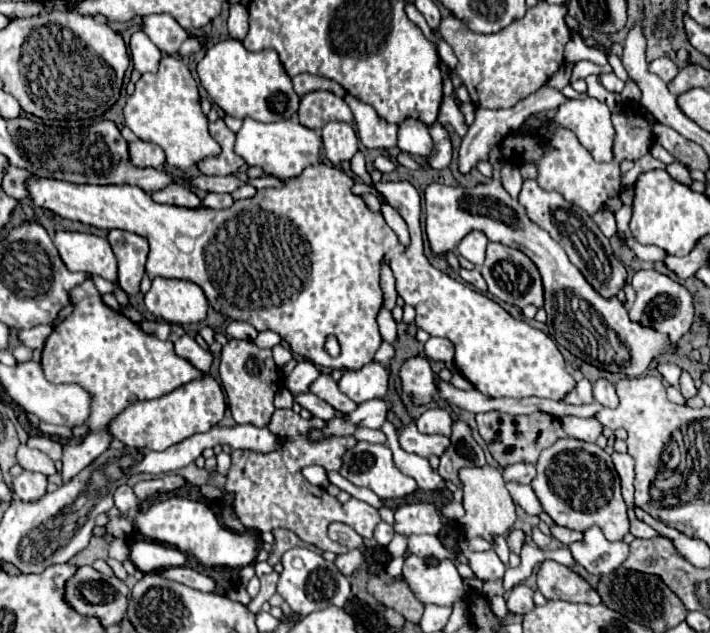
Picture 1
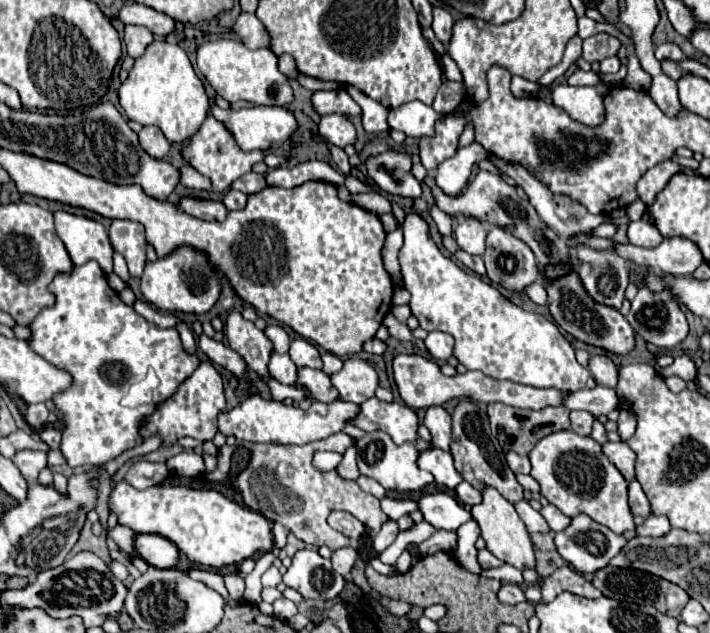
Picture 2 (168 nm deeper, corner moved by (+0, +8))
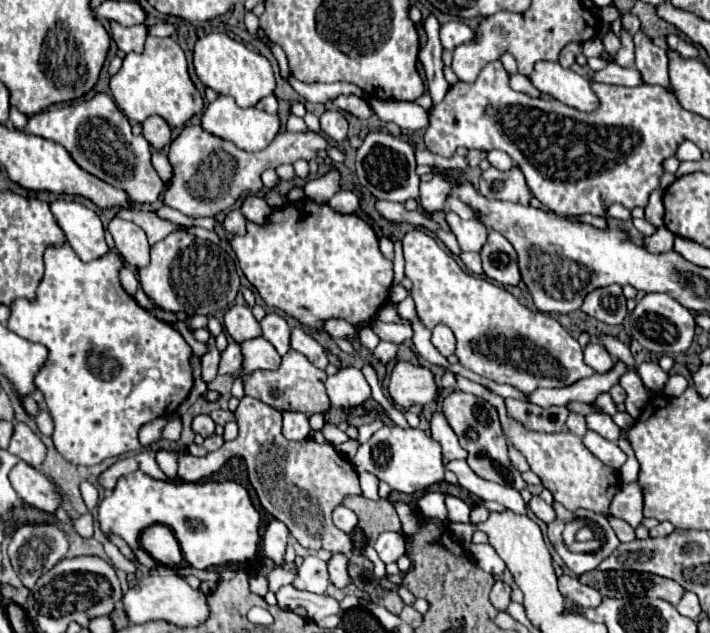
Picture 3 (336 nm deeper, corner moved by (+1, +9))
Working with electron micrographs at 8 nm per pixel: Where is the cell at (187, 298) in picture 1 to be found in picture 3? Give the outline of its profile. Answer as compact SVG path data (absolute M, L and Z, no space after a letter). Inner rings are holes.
M170 233L150 249L150 265L138 269L138 279L144 293L164 311L184 311L188 315L214 315L216 311L230 305L240 289L240 275L236 261L218 245L190 237L186 233Z

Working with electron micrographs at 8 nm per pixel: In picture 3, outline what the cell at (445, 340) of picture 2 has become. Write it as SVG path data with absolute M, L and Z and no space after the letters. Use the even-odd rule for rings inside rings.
M436 325L436 327L432 329L432 345L434 345L444 357L452 355L454 349L456 349L454 333L452 333L448 327L444 327L444 325Z

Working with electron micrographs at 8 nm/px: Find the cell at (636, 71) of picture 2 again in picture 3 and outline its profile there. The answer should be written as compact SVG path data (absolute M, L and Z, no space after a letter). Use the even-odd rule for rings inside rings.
M640 31L636 33L634 39L634 47L636 47L636 69L642 75L642 81L648 85L662 85L662 87L670 87L668 81L668 51L660 49L656 45L650 43L650 39L646 35L642 35Z

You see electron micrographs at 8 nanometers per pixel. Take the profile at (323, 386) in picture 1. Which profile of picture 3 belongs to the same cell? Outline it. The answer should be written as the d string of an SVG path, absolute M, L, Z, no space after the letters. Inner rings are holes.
M290 349L282 357L282 363L276 371L254 371L244 381L244 391L246 391L246 395L260 399L274 409L304 411L306 415L310 415L310 413L324 413L330 405L324 381L326 381L326 371L314 367L310 361L306 361L304 355Z

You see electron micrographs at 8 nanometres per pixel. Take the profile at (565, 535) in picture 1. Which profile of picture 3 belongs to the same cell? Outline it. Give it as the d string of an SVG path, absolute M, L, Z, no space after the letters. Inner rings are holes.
M532 497L532 501L530 501L528 505L530 505L532 513L534 513L538 519L542 519L544 523L552 523L552 521L556 519L556 513L554 513L552 505L548 505L546 501L542 501L540 497Z

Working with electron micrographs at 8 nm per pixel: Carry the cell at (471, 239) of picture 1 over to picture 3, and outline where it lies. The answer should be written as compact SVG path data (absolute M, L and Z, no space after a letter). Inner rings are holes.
M448 213L446 215L446 221L452 229L452 233L456 235L462 251L474 251L478 253L482 249L482 245L486 243L486 235L488 235L488 229L484 223L480 223L478 219L470 219L470 221L464 221L460 219L456 213Z

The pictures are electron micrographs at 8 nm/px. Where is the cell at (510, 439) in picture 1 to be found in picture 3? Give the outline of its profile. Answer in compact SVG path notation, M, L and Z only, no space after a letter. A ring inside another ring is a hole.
M506 399L508 417L522 423L528 431L544 431L544 433L560 433L566 427L566 419L570 411L566 407L536 407L532 403L520 399Z

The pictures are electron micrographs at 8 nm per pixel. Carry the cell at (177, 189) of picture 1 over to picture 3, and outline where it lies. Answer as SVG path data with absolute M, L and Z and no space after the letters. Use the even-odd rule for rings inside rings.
M238 209L228 211L226 217L224 217L224 221L222 221L224 229L226 229L228 233L236 233L236 235L244 235L244 231L246 231L244 223L246 223L246 219L244 219L244 215L242 215Z

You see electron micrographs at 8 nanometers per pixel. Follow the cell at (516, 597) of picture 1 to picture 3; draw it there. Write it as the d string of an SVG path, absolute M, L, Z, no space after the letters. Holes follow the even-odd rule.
M496 581L496 585L492 587L492 593L490 593L490 601L498 611L506 611L506 607L512 601L510 595L512 595L510 585L506 585L504 581Z

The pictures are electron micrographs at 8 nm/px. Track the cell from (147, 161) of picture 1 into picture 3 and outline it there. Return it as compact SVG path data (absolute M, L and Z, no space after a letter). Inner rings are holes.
M152 115L152 117L148 117L142 123L142 137L156 151L162 151L162 149L166 149L172 143L172 139L170 139L170 127L158 115Z

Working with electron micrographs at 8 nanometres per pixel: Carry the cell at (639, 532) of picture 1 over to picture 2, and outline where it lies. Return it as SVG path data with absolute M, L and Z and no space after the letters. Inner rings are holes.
M649 516L645 520L645 524L637 526L639 536L653 536L653 538L665 536L669 530L671 530L671 524L669 524L669 520L665 516Z

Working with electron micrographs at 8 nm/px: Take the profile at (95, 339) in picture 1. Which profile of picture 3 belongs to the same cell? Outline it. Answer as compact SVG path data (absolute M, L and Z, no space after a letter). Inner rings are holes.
M64 243L62 247L48 247L44 263L46 273L38 285L36 303L28 303L26 299L12 303L8 329L32 343L44 345L50 353L48 363L36 375L36 387L44 393L54 419L54 447L74 465L98 465L108 457L140 451L140 427L156 417L170 417L192 389L190 345L172 325L150 315L122 289L118 279L122 261L116 251L84 263L72 247Z

